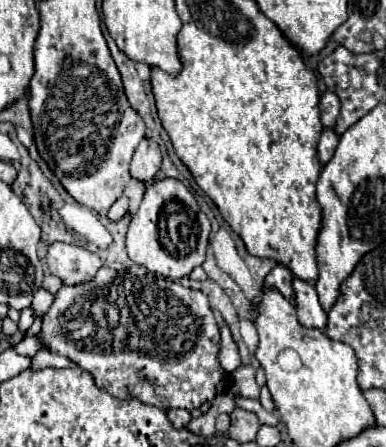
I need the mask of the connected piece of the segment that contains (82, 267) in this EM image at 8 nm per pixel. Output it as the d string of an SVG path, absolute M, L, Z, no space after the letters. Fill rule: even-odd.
M52 243L46 253L46 263L50 273L62 279L64 285L88 283L104 265L98 255L68 243Z

